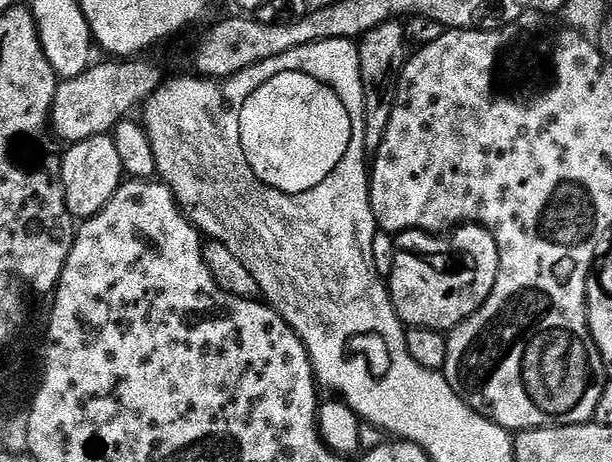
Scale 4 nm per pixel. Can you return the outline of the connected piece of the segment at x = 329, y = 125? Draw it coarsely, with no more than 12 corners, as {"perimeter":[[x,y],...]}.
{"perimeter":[[279,72],[242,108],[255,176],[289,192],[350,142],[340,100]]}

